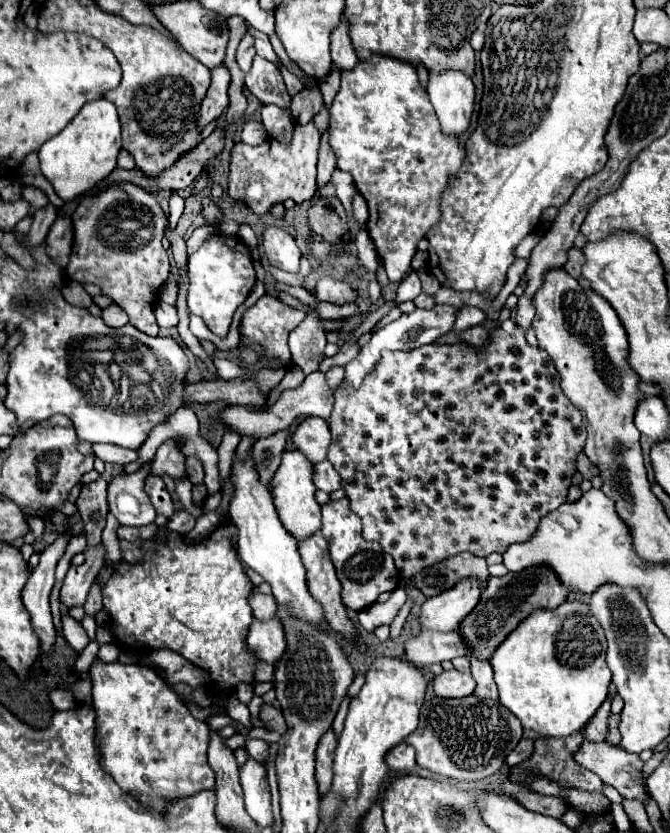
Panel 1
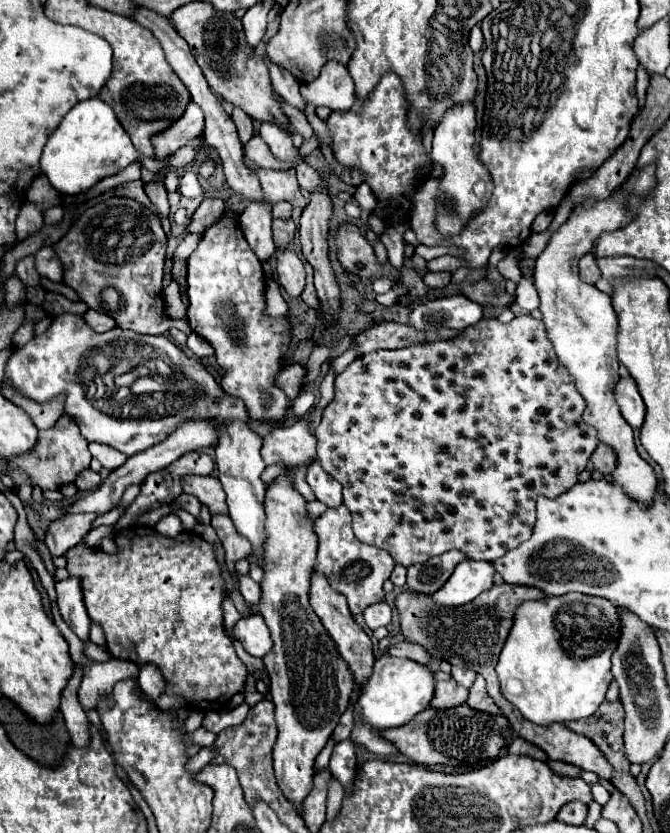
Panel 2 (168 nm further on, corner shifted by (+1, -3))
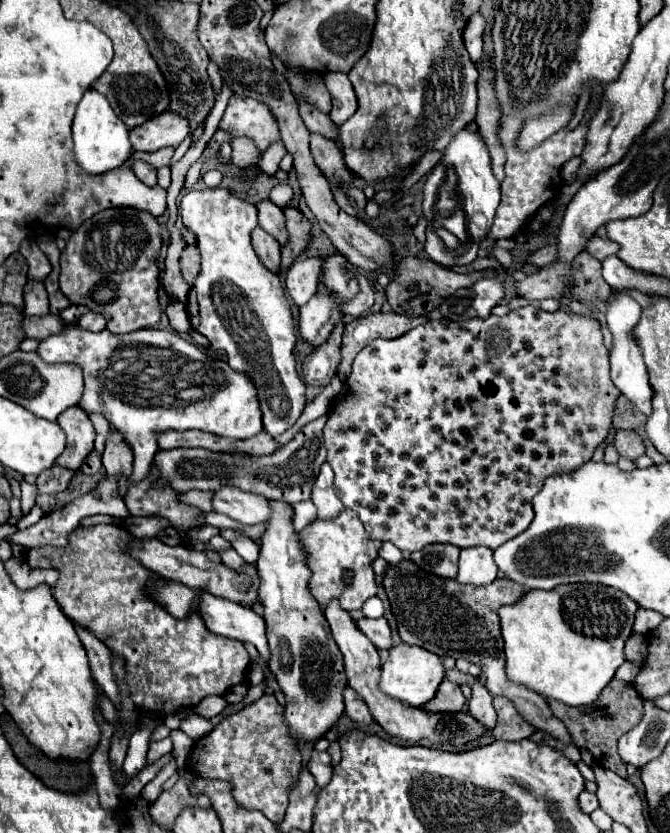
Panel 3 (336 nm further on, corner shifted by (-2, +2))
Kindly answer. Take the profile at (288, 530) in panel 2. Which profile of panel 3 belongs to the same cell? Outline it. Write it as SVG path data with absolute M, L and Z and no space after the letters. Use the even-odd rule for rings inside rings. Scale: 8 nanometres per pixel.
M271 500L269 506L273 514L267 520L257 560L261 580L259 602L263 604L271 650L269 670L275 674L277 684L285 694L283 718L289 736L297 744L307 744L323 738L345 714L343 690L347 688L347 676L343 654L331 636L319 602L309 590L311 570L307 566L307 552L301 544L301 536L293 526L293 506L283 500Z

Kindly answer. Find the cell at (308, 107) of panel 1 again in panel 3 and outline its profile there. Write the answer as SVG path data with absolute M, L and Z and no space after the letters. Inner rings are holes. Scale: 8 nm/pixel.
M327 72L325 74L325 88L333 98L331 120L341 126L347 118L351 118L357 110L357 96L355 90L343 72Z

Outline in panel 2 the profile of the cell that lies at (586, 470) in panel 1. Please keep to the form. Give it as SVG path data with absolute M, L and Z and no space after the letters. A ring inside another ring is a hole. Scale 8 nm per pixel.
M600 443L600 445L596 447L596 451L592 453L590 461L592 461L594 469L602 471L604 475L610 475L610 473L612 473L612 469L614 469L614 465L616 465L614 449L608 449L608 445L602 445L602 443Z

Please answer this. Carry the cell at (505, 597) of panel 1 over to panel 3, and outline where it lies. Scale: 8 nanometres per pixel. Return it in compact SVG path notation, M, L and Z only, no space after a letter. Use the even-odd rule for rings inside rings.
M405 560L399 568L389 566L385 574L385 592L391 602L391 610L397 618L399 636L403 642L411 646L421 646L437 656L451 656L451 658L465 658L477 664L485 676L487 690L493 696L509 698L517 712L541 732L547 732L555 740L563 744L573 744L565 724L557 720L543 696L513 684L505 676L505 654L503 654L503 636L499 626L497 610L507 604L515 604L527 594L527 588L515 584L507 578L497 578L493 584L485 588L465 588L459 586L455 580L441 580L437 576L429 576L421 572L411 560Z

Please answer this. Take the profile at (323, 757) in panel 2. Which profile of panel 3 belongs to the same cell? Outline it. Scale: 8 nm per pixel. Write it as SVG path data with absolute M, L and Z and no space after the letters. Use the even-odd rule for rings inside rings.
M313 750L311 758L309 758L309 762L307 762L307 768L309 768L309 772L315 776L317 786L319 786L319 788L325 788L327 782L331 780L331 772L333 772L333 768L331 768L331 756L329 756L327 752Z

